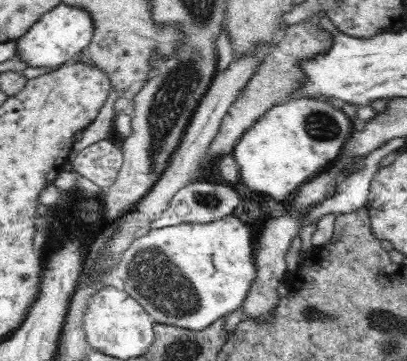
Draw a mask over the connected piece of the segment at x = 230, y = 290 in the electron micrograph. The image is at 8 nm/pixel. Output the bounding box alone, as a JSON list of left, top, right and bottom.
[116,215,256,331]

